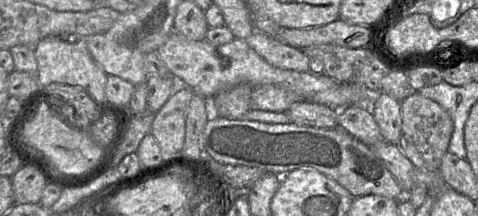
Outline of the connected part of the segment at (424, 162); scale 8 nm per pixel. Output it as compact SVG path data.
M411 91L401 101L401 119L401 133L396 143L400 150L416 169L439 171L441 159L448 151L454 130L454 124L448 112L418 91Z

